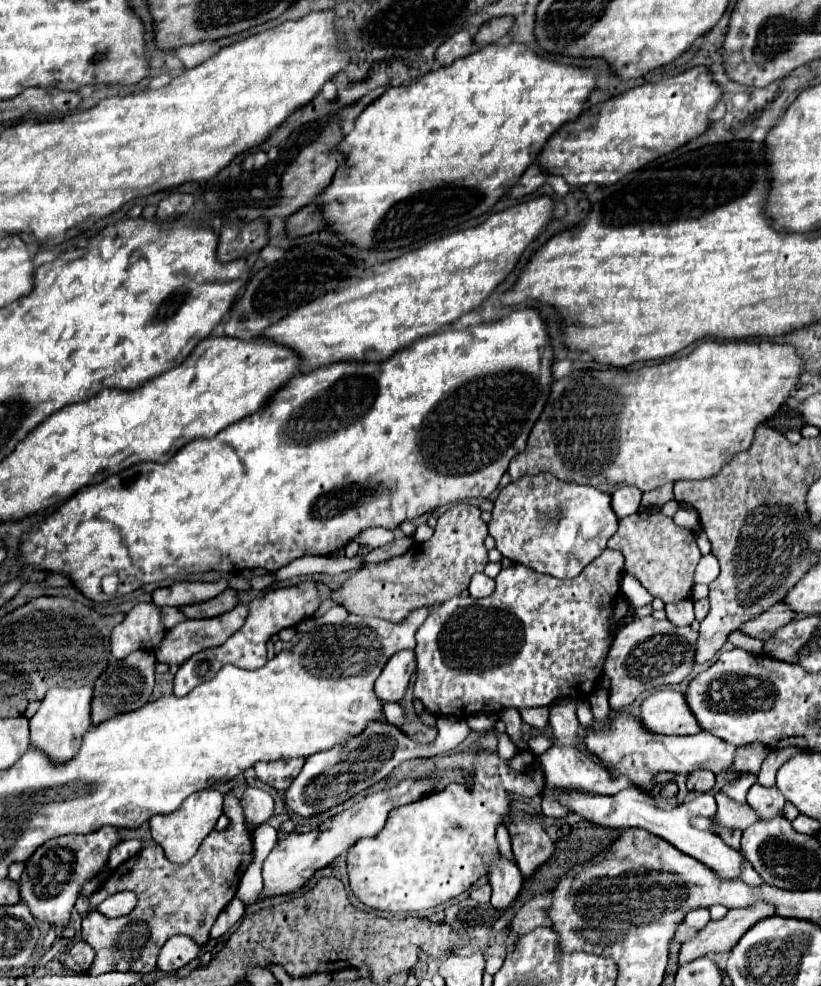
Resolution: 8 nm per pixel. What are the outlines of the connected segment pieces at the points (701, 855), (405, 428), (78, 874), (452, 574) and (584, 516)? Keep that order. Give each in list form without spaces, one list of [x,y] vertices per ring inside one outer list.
[[[545,785],[541,795],[543,797],[555,797],[563,807],[567,807],[575,815],[579,815],[579,817],[583,817],[583,819],[587,819],[595,825],[615,827],[615,829],[619,829],[619,827],[621,829],[625,829],[625,827],[647,829],[649,833],[669,841],[671,845],[675,845],[683,853],[687,853],[687,855],[699,859],[701,863],[705,863],[707,867],[715,869],[717,875],[723,875],[723,879],[739,877],[739,871],[741,871],[739,851],[725,845],[719,835],[715,835],[711,831],[699,831],[699,829],[693,829],[689,825],[691,815],[715,815],[717,803],[715,803],[715,797],[711,793],[701,793],[693,801],[681,803],[681,805],[671,805],[667,801],[657,801],[653,797],[647,797],[639,789],[625,789],[625,791],[619,791],[617,795],[593,795],[593,793],[579,791],[579,789],[575,789],[575,791],[573,789],[555,789],[555,787]]]
[[[535,307],[527,309],[515,309],[507,317],[491,323],[481,323],[475,327],[465,329],[447,329],[435,335],[421,337],[411,347],[395,353],[391,359],[377,363],[367,361],[339,361],[331,363],[327,367],[319,367],[317,371],[309,371],[303,375],[297,375],[271,399],[271,403],[249,417],[243,417],[241,421],[225,427],[211,439],[193,439],[187,443],[187,447],[181,447],[167,463],[137,463],[129,469],[123,469],[105,481],[97,485],[89,485],[75,493],[71,499],[67,499],[53,515],[49,515],[41,527],[35,527],[25,541],[21,543],[19,551],[25,557],[27,563],[33,567],[41,567],[53,573],[67,573],[73,583],[79,587],[79,591],[89,597],[91,601],[103,601],[107,595],[101,589],[101,579],[105,575],[115,573],[119,577],[119,589],[117,595],[125,595],[129,591],[139,589],[143,583],[163,581],[167,577],[179,575],[183,567],[189,573],[209,571],[215,569],[215,563],[225,565],[225,569],[257,569],[263,567],[267,571],[277,571],[279,567],[289,565],[293,559],[303,555],[331,555],[345,547],[359,531],[365,527],[385,527],[395,529],[407,519],[415,519],[423,513],[435,511],[441,505],[447,505],[451,501],[463,501],[473,497],[489,497],[503,473],[509,467],[509,461],[525,449],[527,437],[539,419],[549,393],[551,393],[551,373],[553,367],[553,345],[549,337],[547,321],[541,317],[541,313]]]
[[[101,827],[87,835],[63,835],[41,845],[27,861],[19,881],[21,901],[31,909],[31,915],[37,921],[45,921],[57,929],[63,929],[71,921],[71,911],[81,895],[83,885],[97,877],[109,861],[111,847],[123,841],[121,829]]]
[[[457,503],[447,509],[439,519],[435,533],[425,543],[415,543],[407,553],[383,563],[365,563],[353,573],[339,591],[333,593],[349,613],[373,615],[385,621],[399,623],[415,607],[441,605],[443,601],[459,595],[469,587],[473,573],[483,571],[487,565],[487,549],[483,539],[487,537],[487,525],[481,521],[481,511],[475,505]]]
[[[541,473],[535,477],[521,477],[511,481],[499,491],[495,507],[491,511],[493,519],[489,521],[489,535],[495,539],[495,549],[511,559],[531,567],[537,573],[547,573],[557,579],[571,579],[583,571],[597,555],[603,553],[609,537],[617,531],[617,517],[611,509],[611,497],[603,491],[597,491],[591,485],[565,483],[553,477],[551,473]]]

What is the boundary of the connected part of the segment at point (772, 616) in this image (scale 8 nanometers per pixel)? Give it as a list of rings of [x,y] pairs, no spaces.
[[[775,603],[773,607],[769,607],[763,615],[751,619],[751,621],[745,621],[741,625],[741,633],[753,637],[753,639],[769,639],[779,627],[787,625],[791,619],[793,619],[793,611],[785,605],[785,603]]]

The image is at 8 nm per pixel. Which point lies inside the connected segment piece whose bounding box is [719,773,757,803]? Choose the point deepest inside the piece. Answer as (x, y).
(737, 791)

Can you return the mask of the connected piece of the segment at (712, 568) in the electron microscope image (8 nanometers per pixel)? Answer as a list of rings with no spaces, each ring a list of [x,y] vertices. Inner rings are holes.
[[[709,553],[705,557],[701,557],[697,569],[695,569],[695,583],[705,583],[709,585],[714,581],[720,573],[720,566],[717,558]]]

